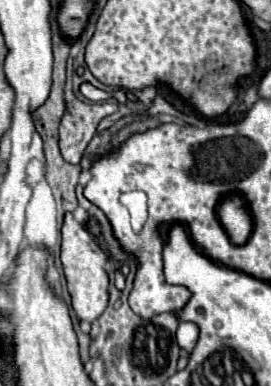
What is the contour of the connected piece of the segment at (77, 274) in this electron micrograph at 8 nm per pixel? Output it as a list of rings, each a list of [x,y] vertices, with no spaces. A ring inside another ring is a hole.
[[[68,212],[64,216],[64,226],[62,226],[62,254],[60,260],[64,264],[64,274],[68,282],[68,292],[72,298],[72,308],[78,316],[78,320],[84,320],[92,324],[108,306],[108,274],[104,270],[106,266],[106,254],[102,248],[94,242],[92,234],[84,230]]]

